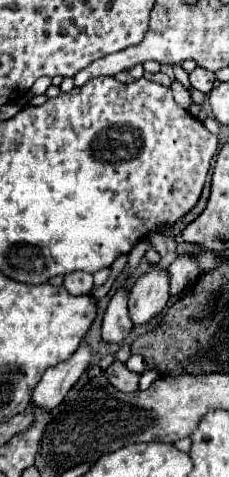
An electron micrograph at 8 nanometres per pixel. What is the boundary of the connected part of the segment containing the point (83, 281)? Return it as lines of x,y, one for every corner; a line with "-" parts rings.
70,272
64,276
64,288
74,294
74,296
80,296
80,294
88,294
92,290
92,274
88,272

